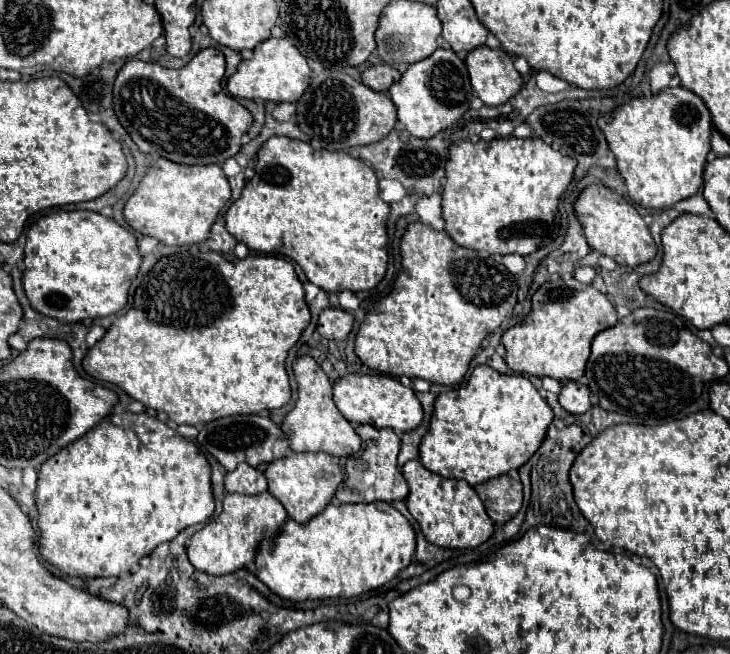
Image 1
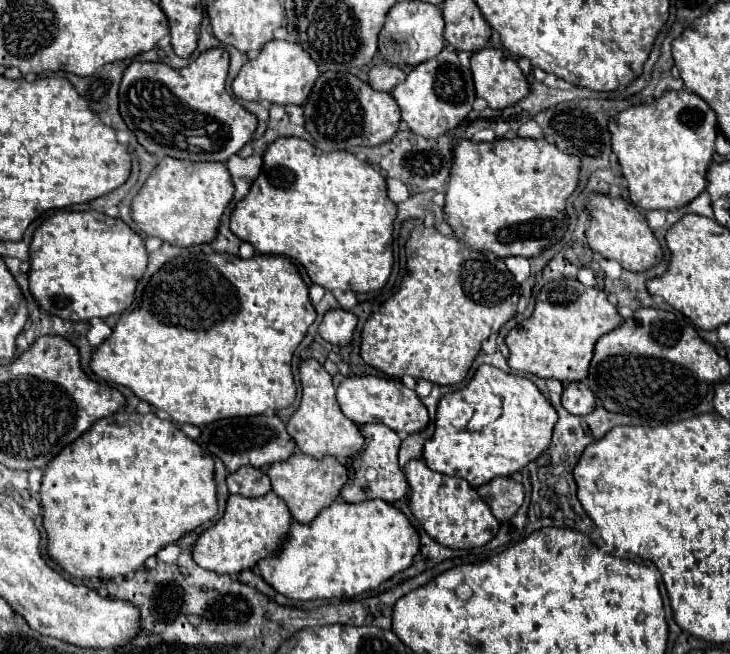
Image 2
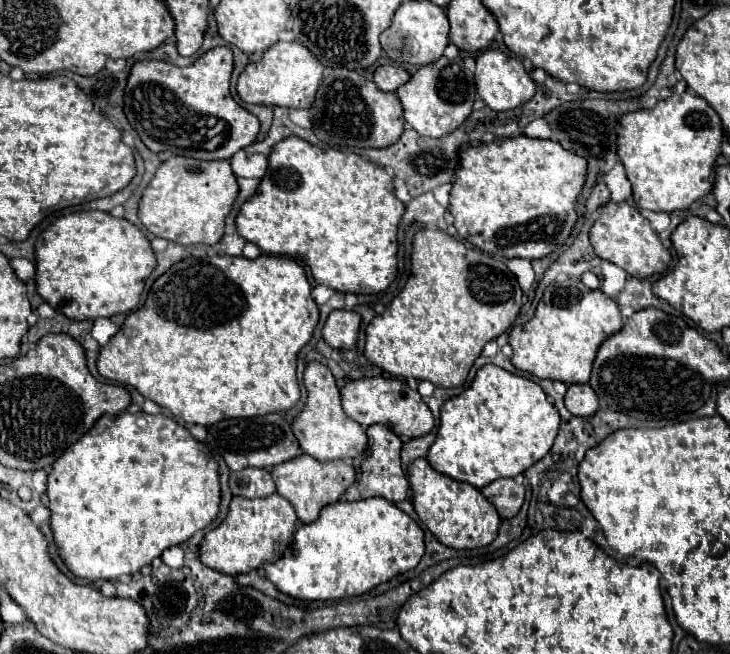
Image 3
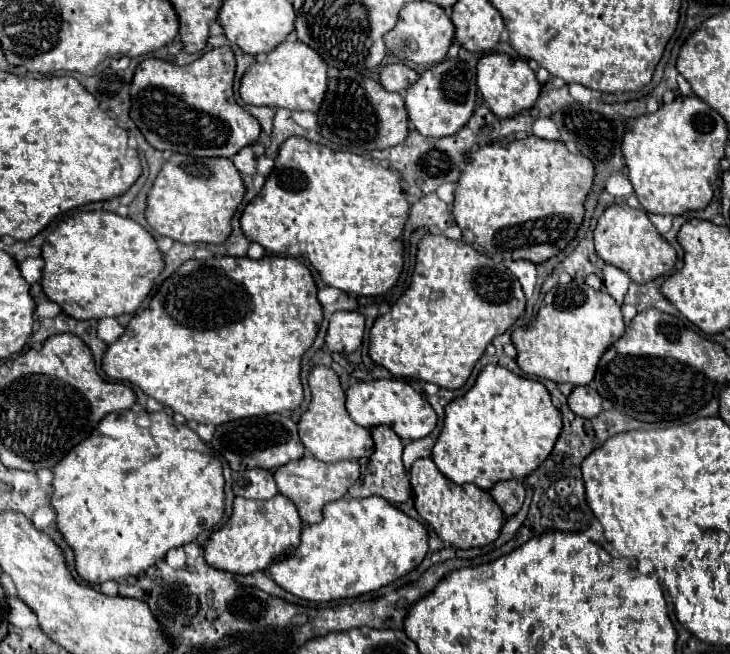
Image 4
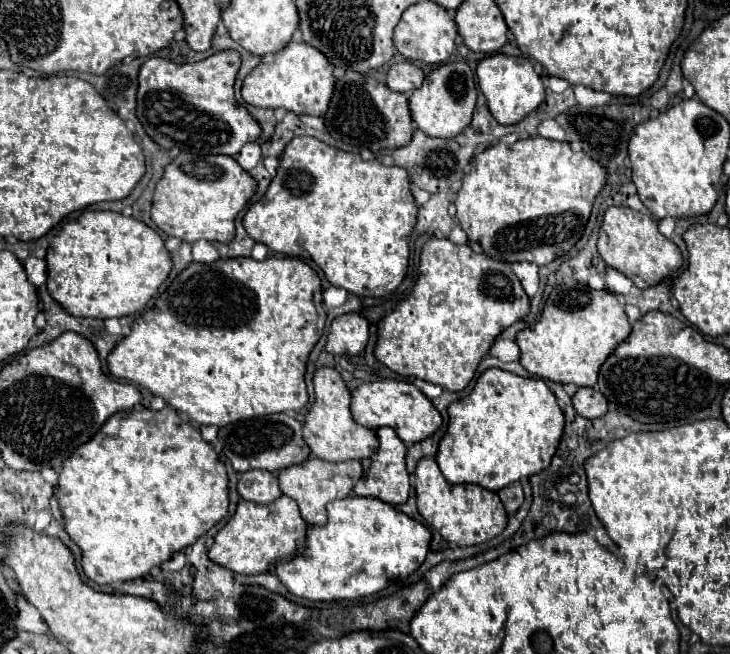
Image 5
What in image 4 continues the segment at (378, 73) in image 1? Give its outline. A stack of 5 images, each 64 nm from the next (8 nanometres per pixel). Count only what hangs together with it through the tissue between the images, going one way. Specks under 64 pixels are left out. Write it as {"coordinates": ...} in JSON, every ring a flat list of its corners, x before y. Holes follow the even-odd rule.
{"coordinates":[[390,64,380,70,380,84,388,92,402,92,410,88,418,78,418,72,408,68,406,64]]}

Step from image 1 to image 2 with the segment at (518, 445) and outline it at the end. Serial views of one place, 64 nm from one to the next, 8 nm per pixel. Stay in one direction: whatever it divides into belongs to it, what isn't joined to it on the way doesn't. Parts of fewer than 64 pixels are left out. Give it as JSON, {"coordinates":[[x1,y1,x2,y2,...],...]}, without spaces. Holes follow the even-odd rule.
{"coordinates":[[482,364,466,388,450,392,440,400,436,414,436,432,424,444,424,460,430,470,448,476,460,476,468,480,468,484,478,488,480,484,486,484,492,478,520,472,528,462,536,460,548,448,556,422,556,410,546,400,546,396,534,386,534,382,524,376,506,374,496,370,494,366]]}

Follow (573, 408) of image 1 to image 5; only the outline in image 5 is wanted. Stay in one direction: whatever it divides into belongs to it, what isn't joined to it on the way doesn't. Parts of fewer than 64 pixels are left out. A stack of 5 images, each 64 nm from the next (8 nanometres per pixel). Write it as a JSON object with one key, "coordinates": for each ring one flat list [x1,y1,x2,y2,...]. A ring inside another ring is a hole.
{"coordinates":[[578,388,572,402,576,412,584,418,600,418,608,412,608,400,604,400,604,394,596,388]]}

